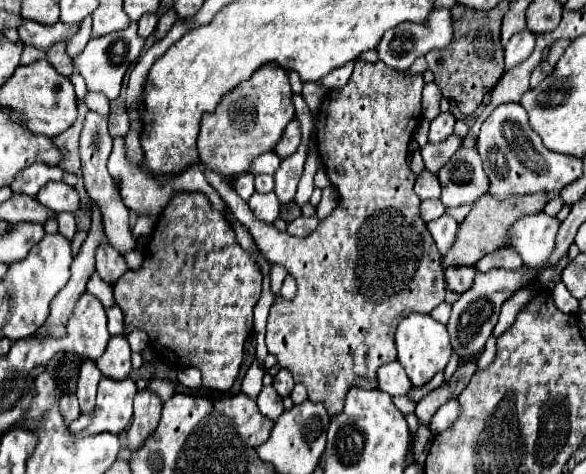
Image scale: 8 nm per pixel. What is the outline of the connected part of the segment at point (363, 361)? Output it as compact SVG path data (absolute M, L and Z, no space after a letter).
M356 61L348 85L324 97L318 109L320 127L316 141L330 183L338 191L338 207L308 237L292 237L286 231L278 231L272 223L256 219L246 201L218 173L204 169L208 183L230 207L232 215L250 231L268 261L284 265L296 279L296 297L292 301L274 299L270 307L266 347L268 353L276 355L280 367L292 373L296 383L304 383L308 399L324 403L330 415L342 413L350 387L376 389L374 373L378 365L396 361L394 329L398 321L410 313L430 313L444 301L446 281L440 253L434 249L430 231L420 217L420 199L414 193L416 173L408 165L408 143L412 141L414 127L422 121L422 87L422 75L390 69L382 61Z

